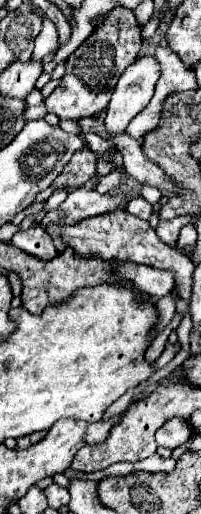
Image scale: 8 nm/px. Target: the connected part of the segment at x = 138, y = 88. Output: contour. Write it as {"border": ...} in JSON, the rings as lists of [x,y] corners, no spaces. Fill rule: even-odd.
{"border":[[[143,56],[135,60],[125,72],[121,74],[111,102],[107,106],[105,128],[107,128],[107,142],[109,148],[115,150],[113,138],[123,134],[127,124],[149,104],[155,92],[155,84],[161,76],[161,64],[155,56]]]}

